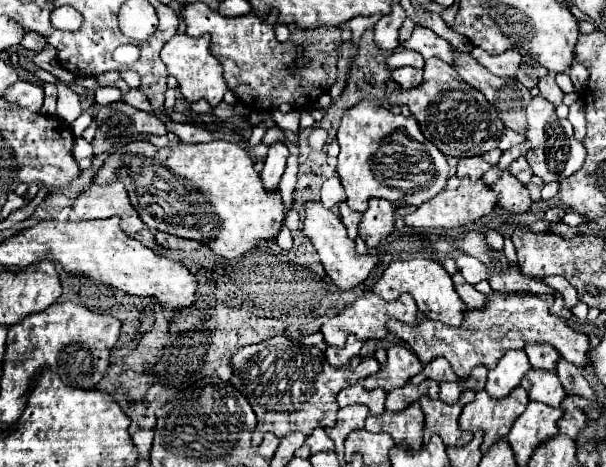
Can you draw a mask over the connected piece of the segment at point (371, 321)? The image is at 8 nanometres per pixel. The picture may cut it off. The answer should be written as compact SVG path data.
M366 292L360 300L356 300L350 306L346 306L336 318L330 318L322 326L322 334L324 334L324 340L330 346L338 346L338 348L346 344L348 334L354 334L358 340L384 340L388 336L388 330L386 330L386 322L388 320L400 320L400 322L406 322L406 324L414 326L416 320L418 320L418 306L416 306L414 298L410 294L406 294L406 304L400 302L400 300L384 302L374 292Z

